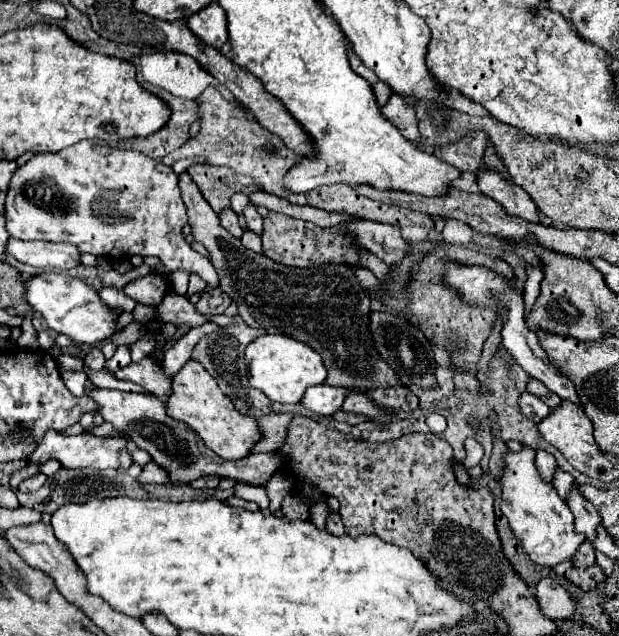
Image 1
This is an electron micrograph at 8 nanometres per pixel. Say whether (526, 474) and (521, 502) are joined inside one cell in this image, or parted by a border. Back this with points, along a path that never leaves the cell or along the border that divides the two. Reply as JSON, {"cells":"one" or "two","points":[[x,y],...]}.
{"cells":"one","points":[[519,488]]}

